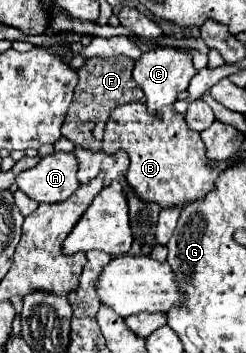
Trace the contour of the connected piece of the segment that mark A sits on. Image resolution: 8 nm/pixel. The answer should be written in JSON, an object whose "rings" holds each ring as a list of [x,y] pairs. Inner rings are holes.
{"rings":[[[52,153],[16,177],[16,185],[36,203],[66,201],[78,187],[78,163],[74,153]]]}

